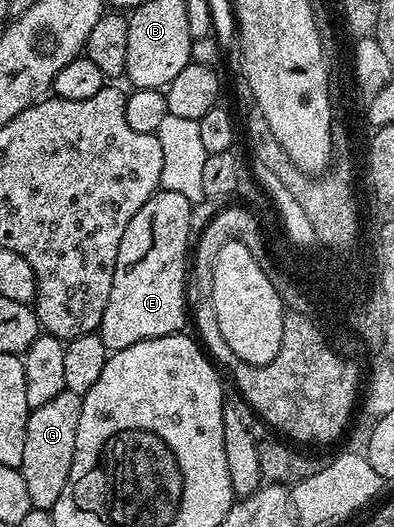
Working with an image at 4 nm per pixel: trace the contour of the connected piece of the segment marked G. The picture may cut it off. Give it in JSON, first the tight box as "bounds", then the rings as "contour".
{"bounds":[21,389,83,510],"contour":[[[67,389],[56,399],[44,403],[44,407],[30,410],[28,431],[24,431],[24,463],[21,470],[28,486],[28,499],[32,509],[53,510],[64,483],[68,483],[68,471],[72,471],[72,459],[76,455],[76,427],[80,427],[80,411],[83,394]]]}

